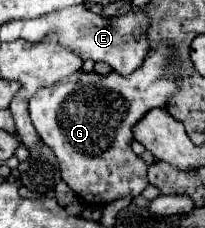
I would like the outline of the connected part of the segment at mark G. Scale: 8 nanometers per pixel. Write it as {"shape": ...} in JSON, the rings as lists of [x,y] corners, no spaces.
{"shape":[[[162,41],[158,49],[150,51],[144,65],[128,77],[118,73],[100,77],[96,73],[78,71],[78,79],[44,87],[30,99],[30,117],[36,133],[42,143],[54,151],[62,181],[66,181],[86,205],[102,207],[122,197],[136,197],[146,189],[148,165],[132,151],[132,127],[150,109],[168,105],[168,99],[180,89],[180,67],[172,63],[176,57],[172,43]]]}

